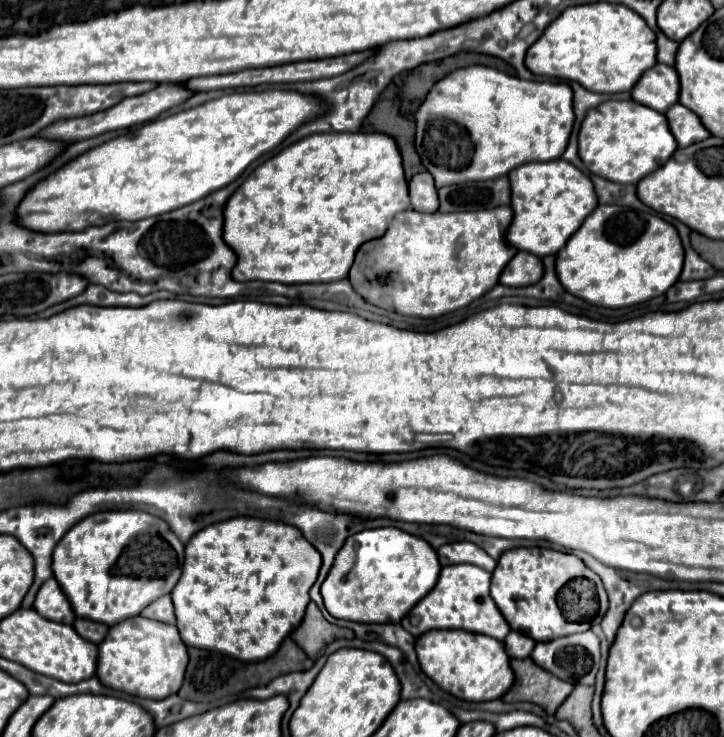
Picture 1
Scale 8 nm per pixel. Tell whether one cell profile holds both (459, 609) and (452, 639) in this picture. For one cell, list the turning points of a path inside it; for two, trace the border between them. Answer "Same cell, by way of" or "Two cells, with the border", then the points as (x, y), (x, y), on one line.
Two cells, with the border (417, 639), (430, 630), (460, 629), (476, 634), (485, 634), (496, 640), (503, 641)

